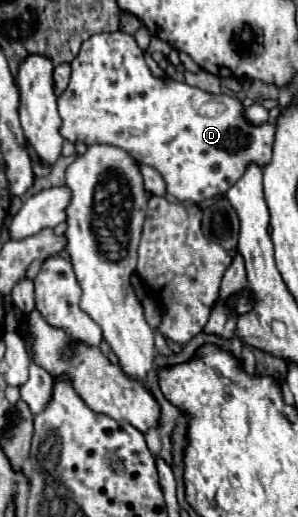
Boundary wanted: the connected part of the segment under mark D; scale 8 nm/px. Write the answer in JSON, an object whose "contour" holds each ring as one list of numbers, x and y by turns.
{"contour":[[114,31,114,33,100,33,96,37,90,37,88,41,84,41,78,57,70,63,72,65,72,77,70,77,70,83,66,87,66,91,58,97,58,111,60,111,60,117,62,117,62,125,60,125,60,135,70,141,70,143,86,143,88,147,90,145,114,145,114,147,120,147,124,149,136,163,140,165,150,165,154,169,160,171,160,175,164,177,164,183,166,183,166,191,176,197,178,201,194,201,194,203,200,203,204,199,210,199,214,195,222,195,226,193,244,173,246,165,256,161,258,165,266,165,272,157,272,141,274,141,274,127,270,123,264,123,260,127,254,127,254,125,248,125,244,119,242,119,242,103,240,99,236,97,228,97,228,95,210,95,210,93,204,93,196,87,190,87,186,83,178,83,174,79,160,79,160,77,154,77,150,67,146,65,144,61,144,51,136,45,134,37,128,35,128,33,120,33,120,31]]}

